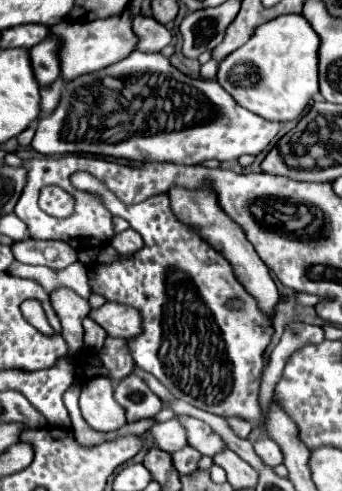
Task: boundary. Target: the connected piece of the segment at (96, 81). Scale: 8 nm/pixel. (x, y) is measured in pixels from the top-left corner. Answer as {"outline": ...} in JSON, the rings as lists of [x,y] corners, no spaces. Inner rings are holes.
{"outline":[[[133,52],[97,74],[85,74],[67,82],[61,102],[49,118],[39,120],[31,146],[45,154],[97,154],[137,162],[199,164],[203,160],[237,160],[243,154],[257,156],[277,136],[281,124],[265,120],[241,108],[215,80],[193,80],[175,70],[161,54]]]}

